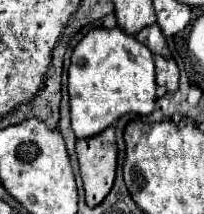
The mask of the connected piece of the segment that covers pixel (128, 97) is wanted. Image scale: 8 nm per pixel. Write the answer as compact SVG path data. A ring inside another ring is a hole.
M115 29L89 31L71 55L69 103L71 127L77 139L93 137L127 113L149 115L157 100L153 55L135 37Z

